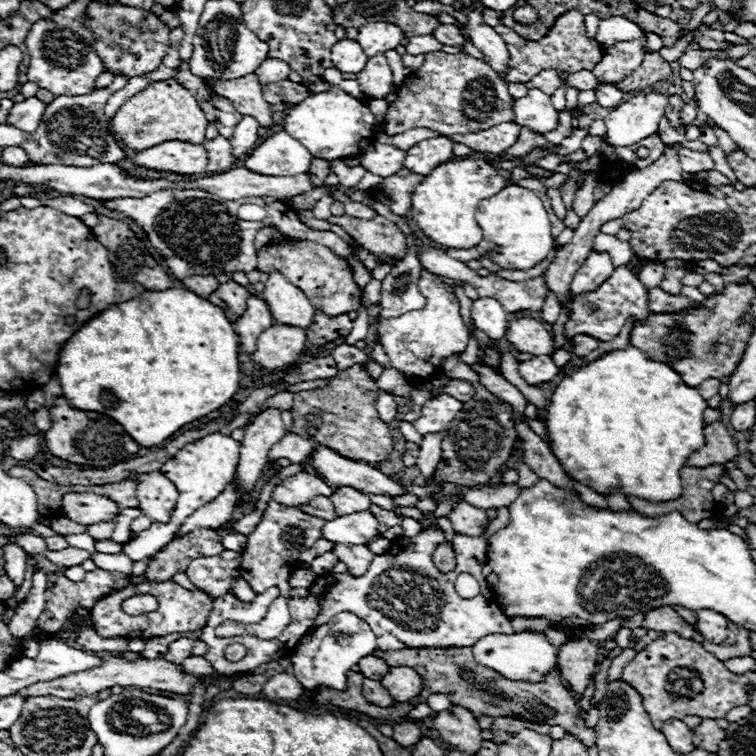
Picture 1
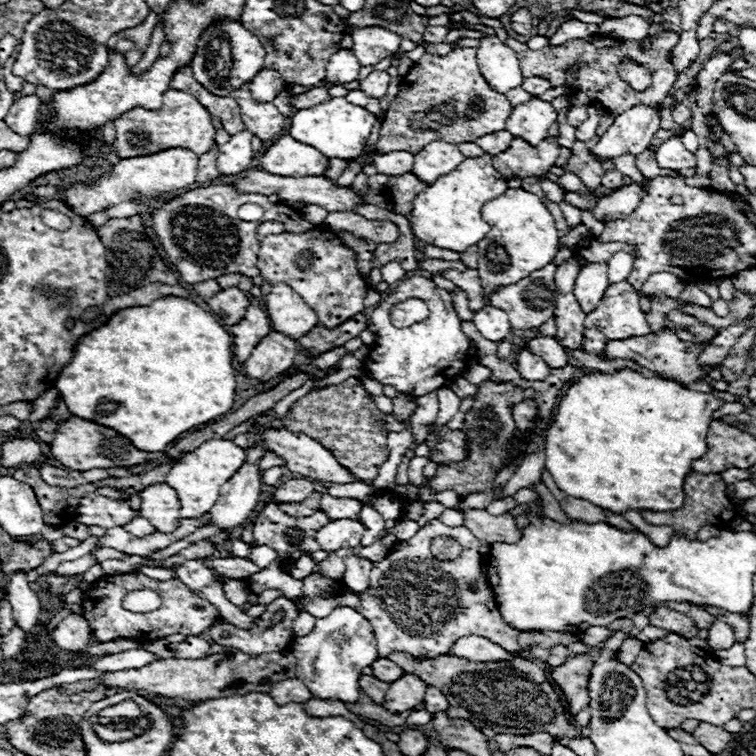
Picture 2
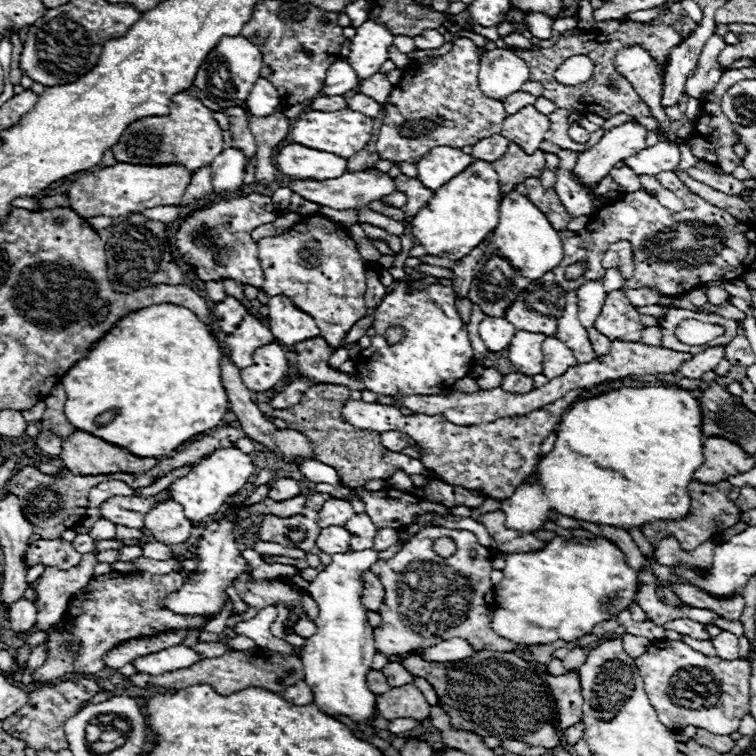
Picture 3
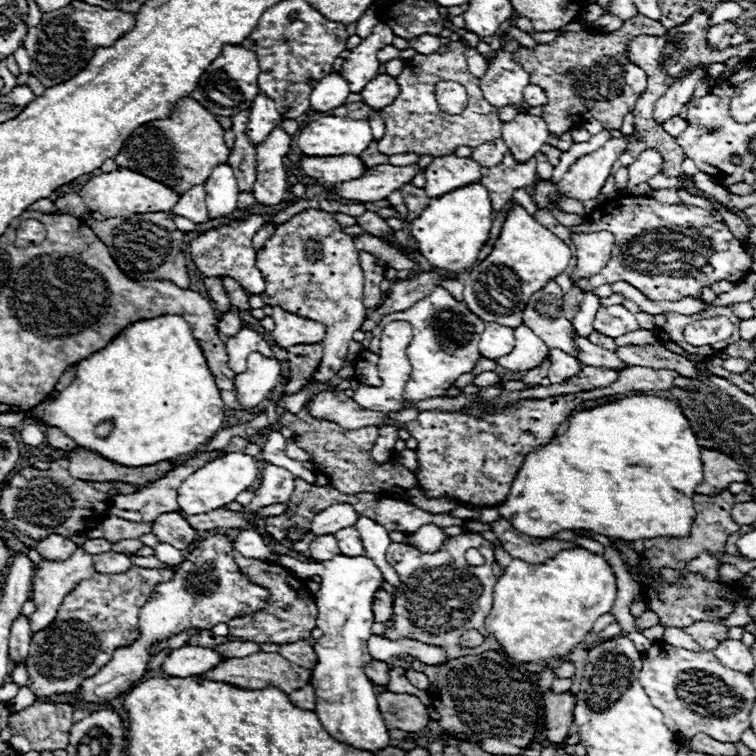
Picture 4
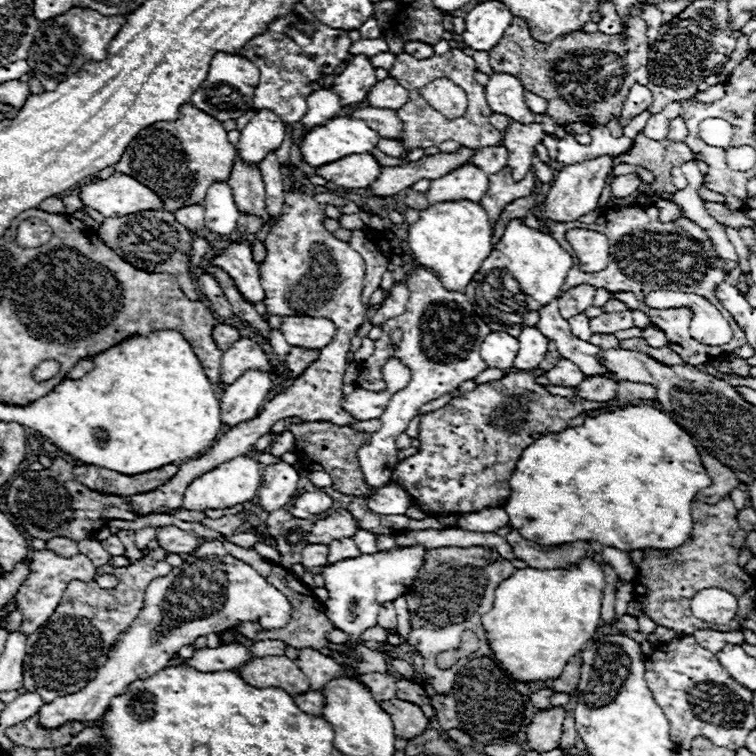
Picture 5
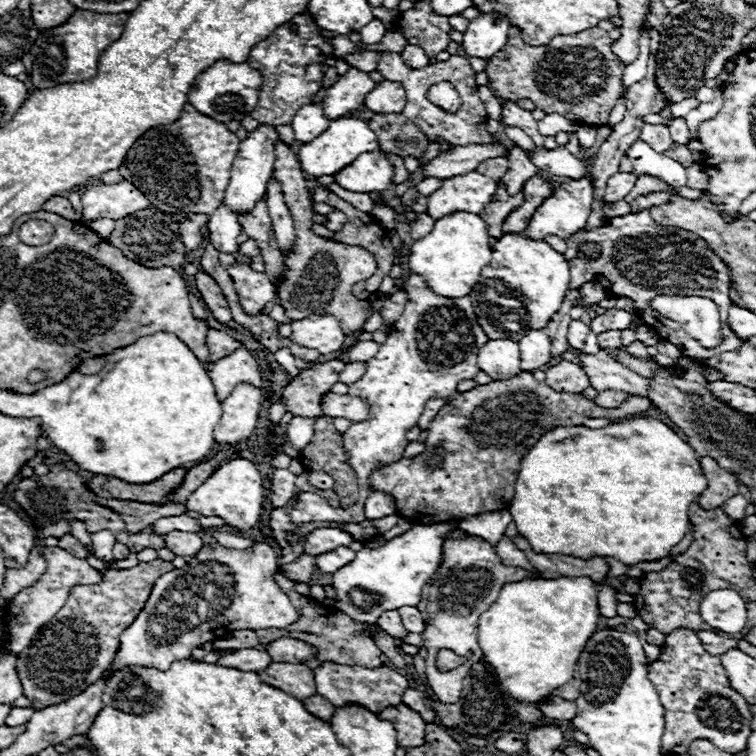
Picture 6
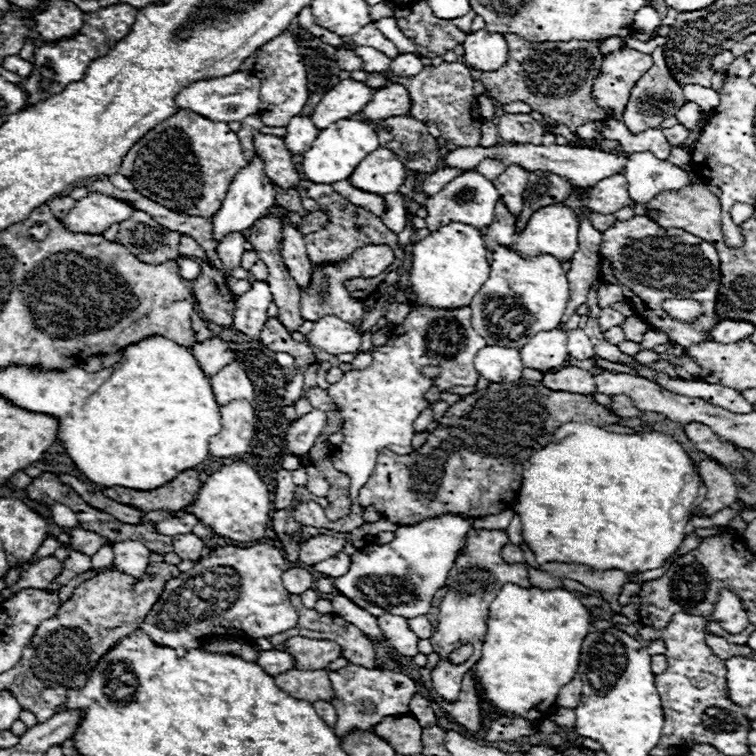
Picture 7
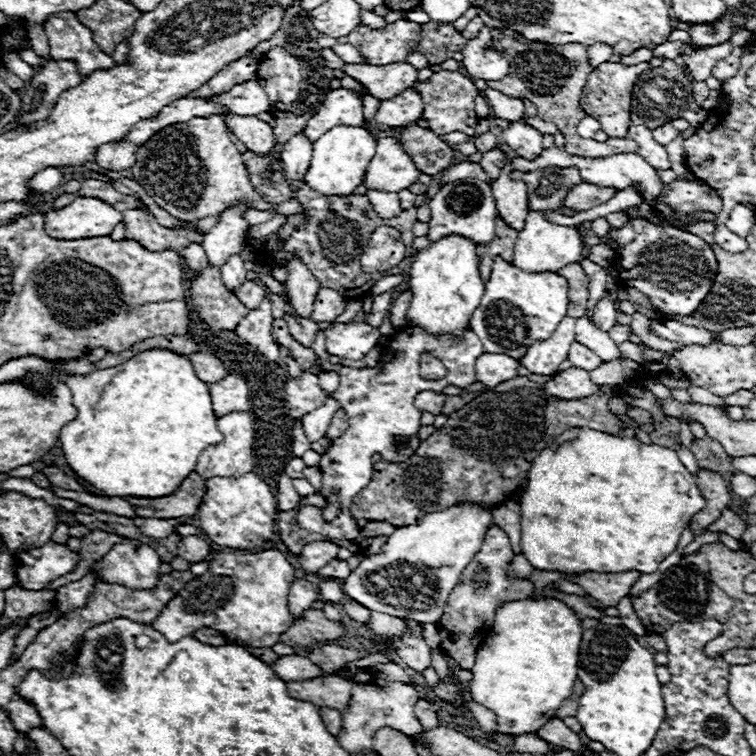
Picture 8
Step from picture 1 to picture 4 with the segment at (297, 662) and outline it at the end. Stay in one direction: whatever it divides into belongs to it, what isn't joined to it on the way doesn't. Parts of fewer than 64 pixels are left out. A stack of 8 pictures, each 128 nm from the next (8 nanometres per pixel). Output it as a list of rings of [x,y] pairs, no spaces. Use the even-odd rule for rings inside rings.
[[[282,554],[280,564],[288,568],[294,576],[310,578],[318,574],[320,590],[314,592],[318,606],[316,626],[322,630],[322,638],[314,640],[312,648],[316,654],[316,666],[310,674],[310,684],[316,692],[316,708],[322,726],[340,742],[350,744],[360,750],[376,752],[390,744],[386,722],[378,710],[374,684],[366,678],[364,666],[372,660],[368,652],[368,638],[372,636],[370,626],[374,622],[372,600],[380,588],[382,572],[366,556],[334,556],[326,562],[300,562]]]

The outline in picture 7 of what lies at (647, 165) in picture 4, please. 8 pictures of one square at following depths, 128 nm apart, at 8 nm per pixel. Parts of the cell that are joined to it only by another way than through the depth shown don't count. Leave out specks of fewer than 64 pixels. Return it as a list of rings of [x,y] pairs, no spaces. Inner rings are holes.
[[[616,174],[610,178],[600,180],[596,186],[590,188],[590,202],[588,206],[594,212],[600,214],[612,214],[616,210],[630,206],[630,194],[628,194],[628,182],[624,174]]]

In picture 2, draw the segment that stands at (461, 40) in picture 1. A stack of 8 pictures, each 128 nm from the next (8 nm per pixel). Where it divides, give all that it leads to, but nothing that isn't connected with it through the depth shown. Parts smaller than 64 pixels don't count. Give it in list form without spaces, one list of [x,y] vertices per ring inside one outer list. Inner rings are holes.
[[[428,26],[426,32],[424,32],[424,40],[426,42],[440,44],[440,42],[444,42],[446,34],[448,34],[448,28],[446,26]]]

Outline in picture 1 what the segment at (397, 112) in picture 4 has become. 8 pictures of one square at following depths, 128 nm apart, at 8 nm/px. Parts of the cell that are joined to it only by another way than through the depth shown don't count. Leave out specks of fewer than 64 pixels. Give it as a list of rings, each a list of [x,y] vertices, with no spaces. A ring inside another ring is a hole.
[[[442,50],[428,52],[424,58],[424,64],[418,70],[410,72],[408,78],[400,84],[398,98],[386,112],[388,114],[386,132],[400,134],[404,130],[412,130],[412,128],[420,128],[420,126],[438,130],[442,134],[480,132],[480,130],[492,128],[504,120],[514,120],[512,102],[514,102],[514,98],[508,92],[508,82],[486,62],[476,60],[468,54],[446,54]]]

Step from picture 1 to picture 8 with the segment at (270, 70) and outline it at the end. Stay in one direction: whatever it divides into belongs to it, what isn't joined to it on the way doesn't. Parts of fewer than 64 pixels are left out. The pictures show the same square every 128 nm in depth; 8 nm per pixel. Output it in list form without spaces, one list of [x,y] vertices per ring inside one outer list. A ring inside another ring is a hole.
[[[246,202],[230,206],[220,214],[218,224],[204,234],[202,248],[206,250],[210,264],[222,266],[224,260],[228,260],[228,256],[240,254],[246,248],[248,222],[244,220],[244,214],[248,210],[250,208]]]

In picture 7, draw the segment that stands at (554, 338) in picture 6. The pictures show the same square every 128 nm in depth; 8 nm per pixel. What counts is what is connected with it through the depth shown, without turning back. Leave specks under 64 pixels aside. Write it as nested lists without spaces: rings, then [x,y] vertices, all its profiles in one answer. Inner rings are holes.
[[[582,204],[580,208],[580,246],[576,254],[570,258],[572,268],[568,270],[568,282],[570,282],[570,302],[566,314],[574,314],[578,306],[586,304],[588,288],[592,280],[598,276],[598,248],[600,248],[600,238],[602,232],[598,232],[590,224],[590,214],[592,210]]]

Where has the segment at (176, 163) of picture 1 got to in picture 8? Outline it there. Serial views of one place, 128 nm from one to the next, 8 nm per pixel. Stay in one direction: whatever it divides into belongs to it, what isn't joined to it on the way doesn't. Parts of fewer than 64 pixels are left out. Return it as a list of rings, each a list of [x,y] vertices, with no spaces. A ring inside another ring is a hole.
[[[76,198],[60,210],[46,216],[46,234],[58,240],[76,240],[92,236],[108,236],[122,222],[122,212],[98,198]]]

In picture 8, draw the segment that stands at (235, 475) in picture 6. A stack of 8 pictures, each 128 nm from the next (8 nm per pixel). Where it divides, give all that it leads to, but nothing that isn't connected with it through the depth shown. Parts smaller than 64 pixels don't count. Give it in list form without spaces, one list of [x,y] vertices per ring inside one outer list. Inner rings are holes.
[[[254,472],[244,476],[214,476],[208,480],[208,490],[200,502],[196,524],[216,544],[240,550],[262,548],[276,530],[276,498],[270,486]]]

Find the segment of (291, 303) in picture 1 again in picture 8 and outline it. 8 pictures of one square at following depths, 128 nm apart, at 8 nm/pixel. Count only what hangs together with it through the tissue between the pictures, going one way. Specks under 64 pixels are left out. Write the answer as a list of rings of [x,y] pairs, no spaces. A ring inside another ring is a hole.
[[[366,322],[332,324],[324,334],[328,354],[352,360],[364,358],[380,340],[378,328],[372,328]]]

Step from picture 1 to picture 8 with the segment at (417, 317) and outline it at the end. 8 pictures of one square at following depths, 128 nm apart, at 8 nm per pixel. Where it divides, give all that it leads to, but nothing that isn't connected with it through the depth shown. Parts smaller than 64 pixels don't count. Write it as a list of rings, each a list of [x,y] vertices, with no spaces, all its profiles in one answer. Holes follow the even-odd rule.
[[[410,324],[410,326],[404,326],[404,328],[394,332],[394,336],[382,348],[380,360],[378,360],[378,364],[374,368],[348,368],[348,366],[342,366],[342,370],[338,372],[340,374],[340,386],[330,396],[336,398],[340,408],[346,412],[346,416],[348,416],[348,430],[340,438],[334,438],[332,446],[320,458],[320,470],[324,472],[324,476],[322,476],[324,484],[322,484],[320,494],[326,498],[332,490],[338,490],[338,496],[340,496],[340,502],[342,502],[342,512],[332,522],[324,522],[324,518],[320,516],[319,507],[300,506],[298,508],[298,516],[296,516],[298,526],[308,530],[308,532],[318,532],[318,534],[332,536],[332,538],[342,538],[342,540],[358,538],[360,536],[360,526],[356,524],[356,518],[352,518],[352,514],[350,514],[350,504],[352,504],[352,498],[362,488],[366,488],[366,484],[372,480],[372,454],[380,452],[390,462],[406,462],[416,452],[416,448],[420,446],[420,440],[418,440],[420,410],[414,406],[414,396],[418,392],[422,392],[422,390],[436,390],[436,392],[440,392],[446,386],[466,388],[466,386],[474,384],[476,382],[474,362],[476,362],[476,356],[480,356],[480,352],[484,352],[482,342],[478,340],[478,336],[470,328],[466,328],[462,338],[458,340],[456,336],[450,336],[450,334],[434,336],[434,334],[424,332],[420,326],[412,326]],[[422,352],[432,354],[434,358],[438,358],[446,366],[448,374],[442,380],[426,380],[426,378],[420,376],[420,356],[422,356]]]

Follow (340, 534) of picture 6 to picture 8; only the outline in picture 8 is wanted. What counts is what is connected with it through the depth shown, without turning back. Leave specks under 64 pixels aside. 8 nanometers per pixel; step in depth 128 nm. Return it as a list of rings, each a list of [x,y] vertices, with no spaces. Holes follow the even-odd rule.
[[[316,540],[316,542],[308,542],[302,548],[298,560],[306,572],[318,572],[324,564],[328,564],[328,560],[334,560],[338,556],[338,550],[340,546],[336,546],[334,542]]]

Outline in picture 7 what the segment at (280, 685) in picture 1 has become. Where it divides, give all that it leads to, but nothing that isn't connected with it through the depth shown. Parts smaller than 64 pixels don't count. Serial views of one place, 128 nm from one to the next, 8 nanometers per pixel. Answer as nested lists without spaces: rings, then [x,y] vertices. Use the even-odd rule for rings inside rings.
[[[316,700],[316,702],[312,702],[312,706],[314,706],[314,710],[316,710],[316,714],[330,726],[330,728],[334,728],[334,724],[336,724],[336,710],[334,710],[334,706],[330,704],[330,702],[326,702],[326,700]]]

